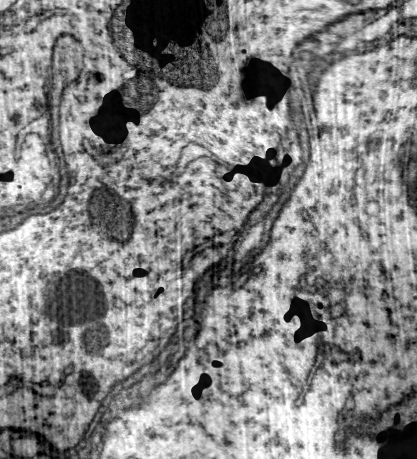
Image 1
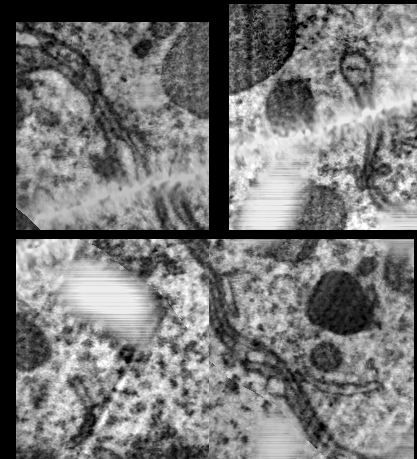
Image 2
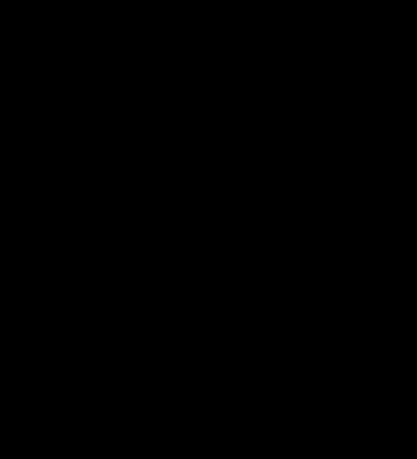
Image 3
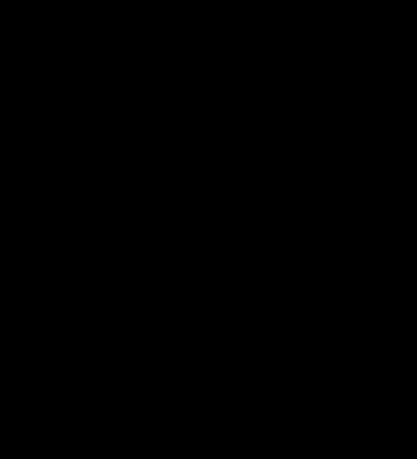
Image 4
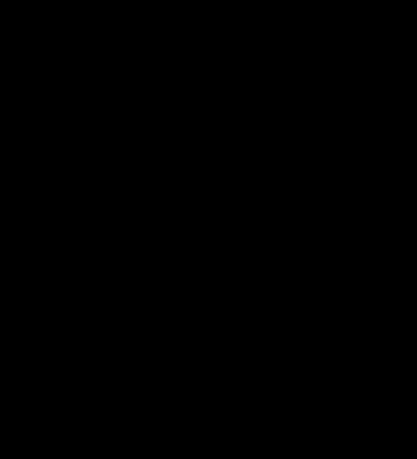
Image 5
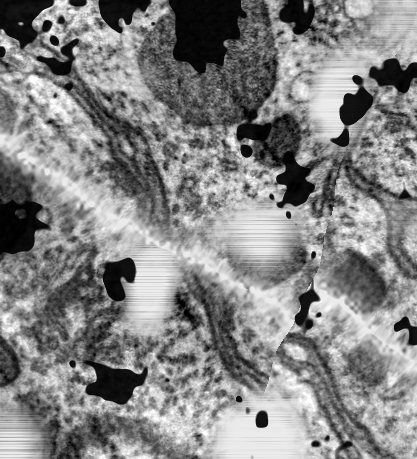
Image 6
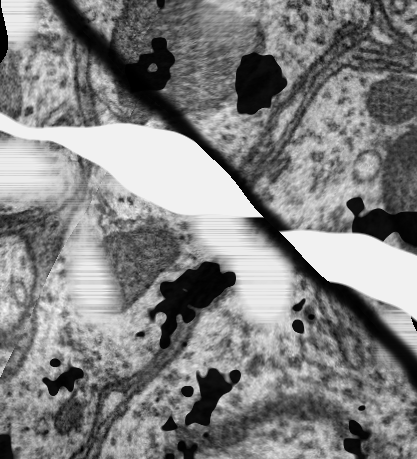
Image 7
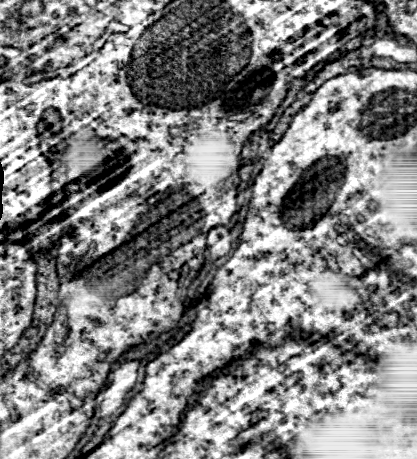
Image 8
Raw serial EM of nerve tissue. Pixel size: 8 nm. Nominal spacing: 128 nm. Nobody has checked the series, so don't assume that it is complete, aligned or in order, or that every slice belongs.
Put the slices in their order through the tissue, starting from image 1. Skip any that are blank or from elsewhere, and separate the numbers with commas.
1, 2, 6, 7, 8

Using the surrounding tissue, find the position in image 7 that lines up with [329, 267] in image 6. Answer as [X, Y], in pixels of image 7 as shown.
[76, 329]

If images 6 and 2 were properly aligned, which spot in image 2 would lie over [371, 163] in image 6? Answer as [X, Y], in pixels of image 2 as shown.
[389, 188]

